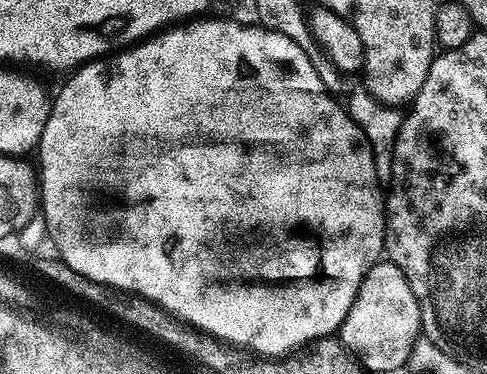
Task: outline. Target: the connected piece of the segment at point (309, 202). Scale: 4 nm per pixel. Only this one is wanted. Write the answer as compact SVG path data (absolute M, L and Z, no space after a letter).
M210 16L208 19L192 19L162 31L114 54L97 61L89 61L80 65L70 74L71 77L59 89L59 95L51 101L51 113L45 123L45 131L41 131L41 139L37 146L39 165L37 164L37 189L41 194L41 214L47 224L50 244L55 244L54 252L77 275L85 275L102 285L110 285L113 289L122 289L137 297L152 301L160 309L171 314L176 321L207 333L217 341L232 347L246 347L250 352L263 358L285 358L292 351L306 347L323 337L330 337L342 325L345 315L349 315L349 307L353 307L353 299L357 299L357 287L361 287L361 279L377 264L385 253L387 240L387 210L385 208L385 189L377 175L375 156L370 143L365 139L361 127L352 119L342 104L339 105L330 97L329 88L320 80L314 62L291 39L276 32L268 32L258 23L242 25L239 21L222 21L221 18Z

